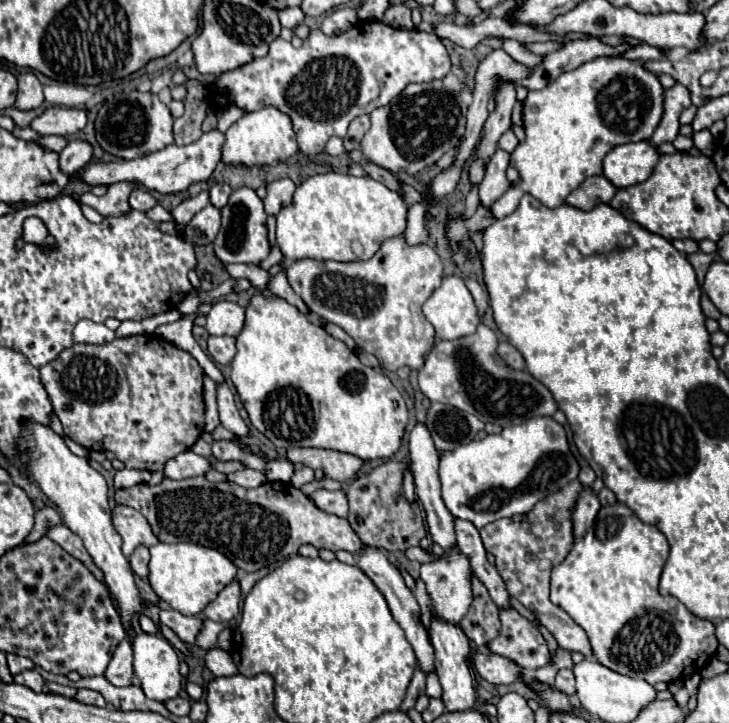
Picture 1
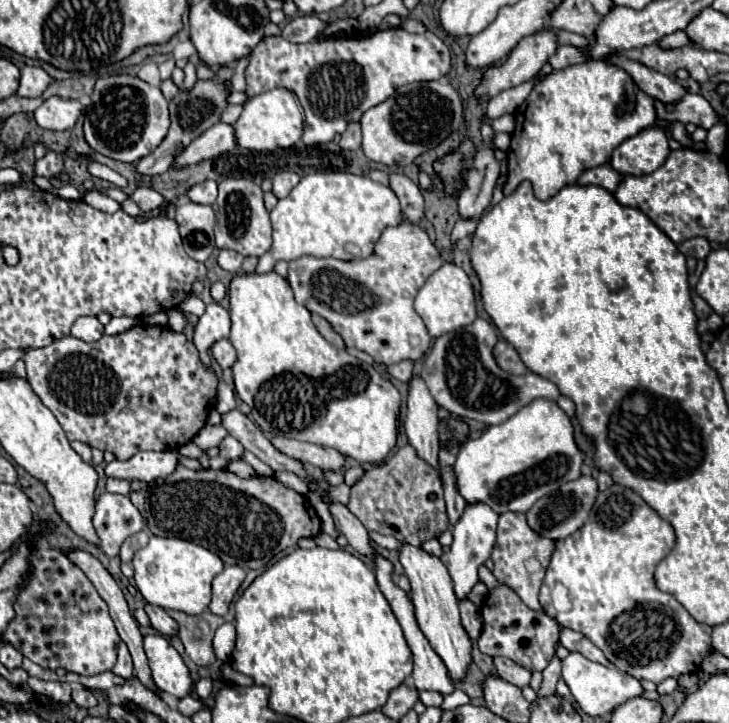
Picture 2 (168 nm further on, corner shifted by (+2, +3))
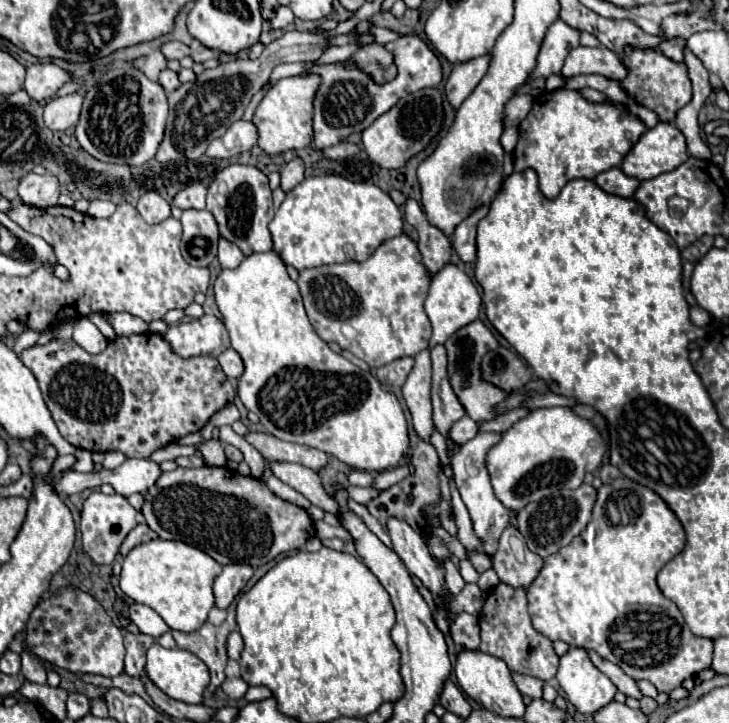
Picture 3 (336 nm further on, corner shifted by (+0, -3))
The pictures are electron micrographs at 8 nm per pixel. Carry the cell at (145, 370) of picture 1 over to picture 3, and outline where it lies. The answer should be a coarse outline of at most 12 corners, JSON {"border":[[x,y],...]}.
{"border":[[162,335],[32,345],[62,437],[152,451],[234,401],[218,359]]}

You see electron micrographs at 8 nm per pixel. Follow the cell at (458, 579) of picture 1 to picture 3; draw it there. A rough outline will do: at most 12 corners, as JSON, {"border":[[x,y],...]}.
{"border":[[478,431],[452,455],[474,535],[490,555],[510,513],[494,495],[486,453],[502,433]]}

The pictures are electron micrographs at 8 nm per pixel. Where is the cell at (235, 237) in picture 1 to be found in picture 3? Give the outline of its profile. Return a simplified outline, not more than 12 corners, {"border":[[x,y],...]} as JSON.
{"border":[[232,163],[208,185],[206,209],[244,255],[272,249],[272,189]]}

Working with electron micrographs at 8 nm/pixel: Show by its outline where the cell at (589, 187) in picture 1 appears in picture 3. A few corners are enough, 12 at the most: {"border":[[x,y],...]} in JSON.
{"border":[[608,169],[596,175],[596,185],[618,197],[632,197],[640,181]]}

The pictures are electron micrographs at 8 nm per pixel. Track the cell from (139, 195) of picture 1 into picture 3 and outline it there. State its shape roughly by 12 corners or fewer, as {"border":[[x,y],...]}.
{"border":[[148,191],[136,209],[146,223],[170,217],[170,205],[156,191]]}

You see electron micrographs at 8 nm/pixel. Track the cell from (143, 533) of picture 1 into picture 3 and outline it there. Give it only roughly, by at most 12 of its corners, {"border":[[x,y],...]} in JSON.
{"border":[[92,491],[82,507],[84,551],[112,565],[136,527],[122,495]]}

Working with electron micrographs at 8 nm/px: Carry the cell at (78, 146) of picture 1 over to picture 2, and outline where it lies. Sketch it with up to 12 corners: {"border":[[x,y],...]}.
{"border":[[48,151],[36,161],[34,173],[58,177],[64,167],[62,153]]}

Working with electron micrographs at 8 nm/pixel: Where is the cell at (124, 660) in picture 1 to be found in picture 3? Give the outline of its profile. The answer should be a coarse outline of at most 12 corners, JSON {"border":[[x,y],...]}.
{"border":[[144,633],[124,635],[126,673],[140,677],[146,651],[156,639]]}

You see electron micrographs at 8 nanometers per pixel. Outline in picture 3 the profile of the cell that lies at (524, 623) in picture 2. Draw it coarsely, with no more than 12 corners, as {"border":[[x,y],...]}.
{"border":[[500,583],[480,613],[480,651],[554,679],[558,655],[532,627],[524,589]]}

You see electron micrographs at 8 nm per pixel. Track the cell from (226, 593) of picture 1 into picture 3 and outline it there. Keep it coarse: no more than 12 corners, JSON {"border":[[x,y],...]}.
{"border":[[226,565],[214,581],[216,605],[226,609],[254,575],[250,565]]}

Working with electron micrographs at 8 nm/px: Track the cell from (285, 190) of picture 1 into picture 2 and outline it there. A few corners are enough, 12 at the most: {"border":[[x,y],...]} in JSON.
{"border":[[280,171],[272,179],[276,199],[288,197],[300,181],[296,173]]}

